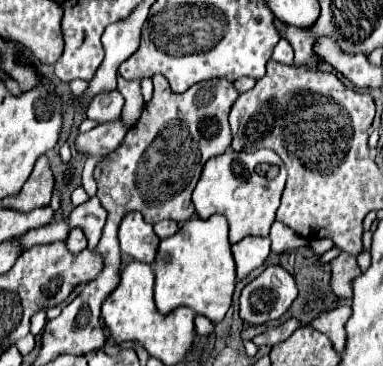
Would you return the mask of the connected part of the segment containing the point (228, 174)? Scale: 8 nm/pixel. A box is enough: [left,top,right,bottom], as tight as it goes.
[193,148,287,244]

